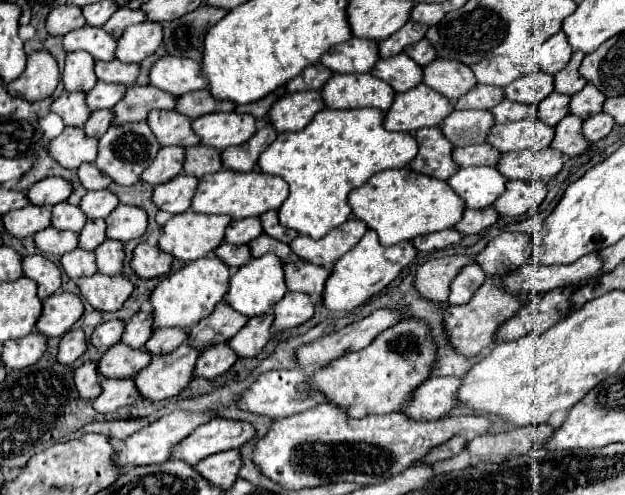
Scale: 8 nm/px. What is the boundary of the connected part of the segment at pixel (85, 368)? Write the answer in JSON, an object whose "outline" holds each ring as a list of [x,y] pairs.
{"outline":[[[84,362],[74,370],[74,384],[82,400],[94,400],[100,394],[100,376],[94,362]]]}

